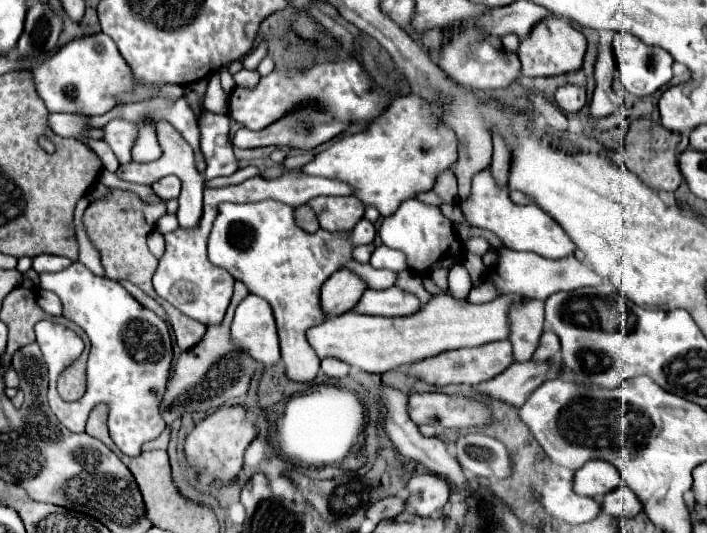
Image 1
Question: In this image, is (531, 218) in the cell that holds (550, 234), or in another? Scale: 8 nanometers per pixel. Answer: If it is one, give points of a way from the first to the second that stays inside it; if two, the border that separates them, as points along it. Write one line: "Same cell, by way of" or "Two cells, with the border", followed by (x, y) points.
Same cell, by way of (540, 229)

